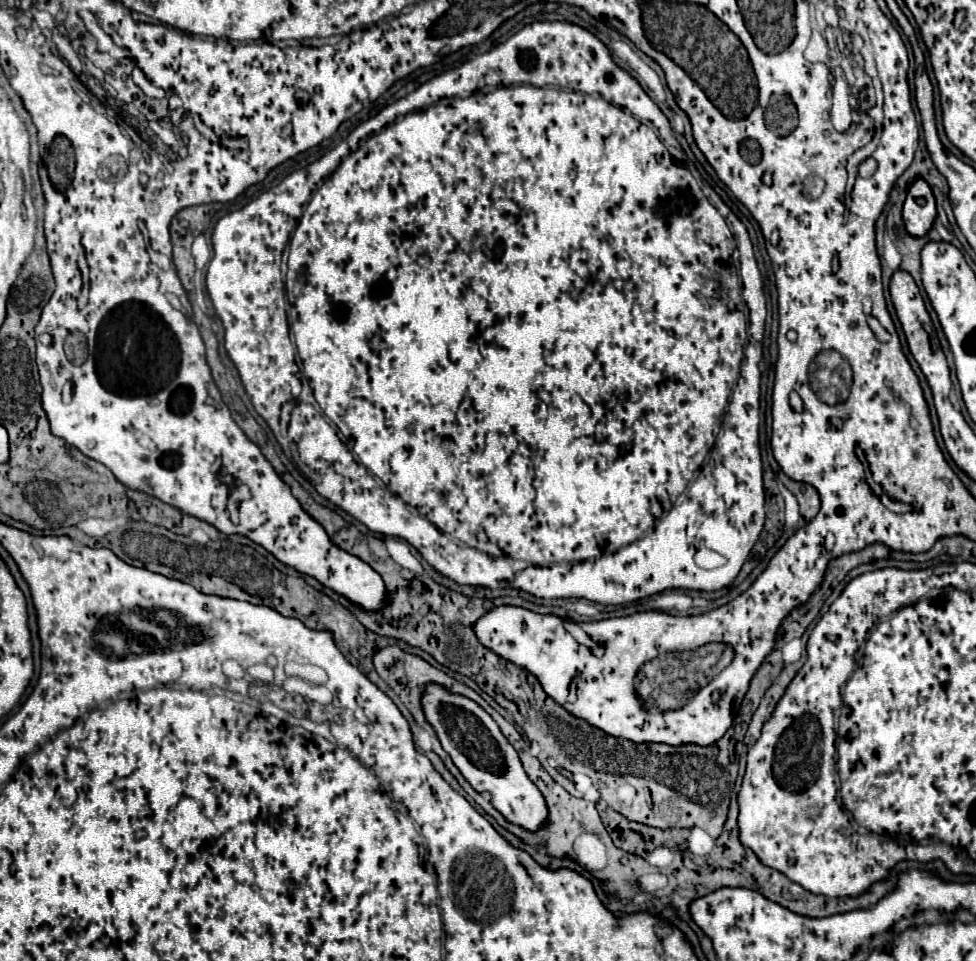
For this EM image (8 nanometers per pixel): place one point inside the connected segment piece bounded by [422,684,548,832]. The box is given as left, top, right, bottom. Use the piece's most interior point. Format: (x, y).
(486, 759)

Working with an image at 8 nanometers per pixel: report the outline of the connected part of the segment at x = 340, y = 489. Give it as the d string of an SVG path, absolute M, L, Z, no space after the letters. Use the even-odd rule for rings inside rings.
M534 22L534 24L530 24L530 26L526 26L526 28L522 28L522 30L520 30L520 32L516 32L516 34L514 34L514 36L512 36L512 38L508 38L508 40L506 40L506 42L504 42L504 44L500 44L500 46L496 46L496 48L492 48L492 50L490 50L490 52L486 52L486 54L482 54L482 56L476 56L476 58L472 58L472 60L468 60L468 62L466 62L466 64L462 64L462 66L458 66L458 68L454 68L454 70L448 70L448 72L444 72L444 74L440 74L440 76L436 76L436 78L432 78L432 80L428 80L428 82L426 82L426 84L422 84L422 86L420 86L420 88L418 88L418 90L414 90L414 92L412 92L412 94L408 94L408 96L406 96L406 98L402 98L402 100L398 100L398 102L394 102L394 104L390 104L390 106L386 106L386 108L384 108L384 110L382 110L382 112L380 112L380 114L378 114L378 116L374 116L374 118L370 118L370 120L368 120L368 122L364 122L364 124L362 124L362 126L358 126L358 130L354 130L354 132L352 132L352 134L350 134L350 138L346 138L346 140L344 140L344 142L342 142L342 144L340 144L340 146L338 146L338 148L334 148L334 150L332 150L332 152L328 152L328 154L326 154L326 156L324 156L324 158L322 158L322 160L318 160L318 162L314 162L314 164L310 164L310 166L308 166L308 168L306 168L306 170L298 170L298 172L294 172L294 174L290 174L290 176L288 176L288 178L286 178L286 180L284 180L284 182L282 182L282 184L278 184L278 186L276 186L276 188L272 188L272 190L268 190L268 192L264 192L264 194L262 194L262 196L258 196L258 198L256 198L256 200L252 200L252 202L250 202L250 204L246 204L246 206L244 206L244 208L242 208L242 210L236 210L236 212L230 212L230 214L226 214L226 216L224 216L224 218L220 218L220 220L218 220L218 224L216 224L216 228L214 228L214 234L212 234L212 246L214 246L214 258L212 258L212 262L210 262L210 266L208 266L208 274L206 274L206 288L208 288L208 294L210 294L210 300L212 300L212 304L214 304L214 308L216 308L216 316L217 316L217 318L218 318L218 319L219 319L219 320L222 320L222 326L224 326L224 332L226 332L226 334L224 334L224 340L226 340L226 352L228 352L228 356L230 356L230 360L232 360L232 362L234 362L234 366L236 366L236 370L238 370L238 374L240 374L240 380L242 380L242 384L244 384L244 388L246 388L246 392L248 392L248 396L250 396L250 400L252 400L252 404L254 404L254 408L256 408L256 412L258 412L258 414L260 414L260 416L262 416L262 418L264 418L264 420L266 420L266 424L268 424L268 426L270 426L270 428L272 428L272 432L274 432L274 436L276 436L276 440L278 440L278 442L280 442L280 446L282 446L282 450L284 450L284 452L286 452L286 454L288 454L288 458L292 458L292 460L296 460L296 462L298 462L298 464L300 464L300 466L302 466L302 468L304 468L304 470L306 470L306 476L308 476L308 478L310 478L310 480L312 480L312 486L314 486L314 488L316 488L316 492L318 492L318 494L320 494L320 496L324 496L324 498L328 498L328 500L330 500L330 502L334 502L334 504L336 504L336 506L338 506L338 508L342 508L342 510L346 510L346 512L348 512L348 514L350 514L350 516L354 516L354 518L356 518L356 520L360 520L360 522L362 522L362 524L364 524L364 526L368 526L368 528L370 528L370 530L372 530L372 532L380 532L380 534L384 534L384 536L396 536L396 538L402 538L402 540L406 540L406 542L410 542L410 544L412 544L412 546L416 546L416 550L418 550L418 552L420 552L420 554L422 554L422 556L424 556L424 558L426 558L426 560L428 560L428 564L430 564L430 566L432 566L432 568L436 568L436 570L438 570L438 572L440 572L440 574L442 574L442 576L446 576L446 578L450 578L450 580L454 580L454 582L458 582L458 584L468 584L468 586L486 586L486 588L504 588L504 586L512 586L512 588L520 588L520 590L524 590L524 592L530 592L530 594L534 594L534 596L538 596L538 598L586 598L586 600L590 600L590 602L600 602L600 604L626 604L626 602L634 602L634 600L640 600L640 598L646 598L646 596L652 596L652 594L658 594L658 592L664 592L664 590L672 590L672 588L686 588L686 590L708 590L708 592L712 592L712 590L720 590L720 588L724 588L724 586L728 586L728 584L730 584L730 582L732 582L732 580L734 580L734 578L736 578L736 574L738 574L738 572L740 572L740 568L742 568L742 566L743 566L743 564L744 564L744 563L745 563L745 562L746 562L746 558L748 558L748 554L750 554L750 550L752 550L752 546L754 546L754 544L756 544L756 540L758 540L758 536L760 536L760 532L762 532L762 529L763 529L763 526L764 526L764 485L763 485L763 468L762 468L762 460L760 460L760 448L759 448L759 422L760 422L760 386L761 386L761 373L760 373L760 370L759 370L759 366L758 366L758 365L759 365L759 362L760 362L760 361L761 361L761 359L762 359L762 354L763 354L763 351L762 351L762 341L763 341L763 338L764 338L764 328L765 328L765 322L766 322L766 317L767 317L767 308L766 308L766 299L765 299L765 294L764 294L764 290L763 290L763 282L762 282L762 276L760 276L760 270L758 270L758 264L756 264L756 258L754 258L754 252L752 252L752 242L750 242L750 238L748 238L748 232L746 232L746 226L744 226L744 224L742 224L742 222L740 222L740 220L738 220L738 218L736 218L736 216L734 216L734 214L732 214L732 212L730 212L730 208L728 208L728 206L724 206L724 204L722 204L722 200L720 200L720 196L718 196L718 194L716 194L716 192L714 192L714 190L712 190L712 188L710 188L710 186L708 186L708 184L704 184L704 192L706 192L706 196L708 196L708 198L706 198L706 196L704 196L704 192L702 192L702 190L700 190L700 186L698 186L698 182L696 182L696 180L694 180L694 176L692 176L692 174L690 174L690 170L688 170L688 168L686 168L686 166L680 166L680 164L674 164L674 160L672 160L672 154L670 154L670 152L668 152L668 150L666 150L666 146L667 146L667 147L675 147L675 148L677 148L677 149L680 149L680 148L681 148L681 146L680 146L680 144L679 144L679 143L678 143L678 141L677 141L677 140L676 140L676 138L675 138L675 137L674 137L674 134L673 134L673 131L672 131L672 129L671 129L671 127L670 127L670 123L669 123L669 121L668 121L668 119L667 119L667 117L666 117L666 116L665 116L665 115L664 115L664 114L663 114L663 112L662 112L662 111L661 111L661 110L660 110L660 109L659 109L659 107L658 107L658 106L657 106L657 105L656 105L656 104L655 104L655 103L654 103L654 102L653 102L653 101L652 101L652 100L650 100L650 96L648 96L648 94L646 94L646 92L644 92L644 90L642 90L642 86L640 86L640 84L638 84L638 80L634 80L634 78L632 78L632 76L630 76L630 74L628 74L628 72L626 72L626 70L624 70L624 68L620 68L620 66L618 66L618 64L616 64L616 62L614 62L614 60L612 60L612 56L610 56L610 52L608 52L608 48L606 48L606 46L604 46L604 44L602 44L602 42L600 42L600 40L598 40L598 38L596 38L596 36L594 36L594 34L590 34L590 32L588 32L588 30L584 30L584 28L580 28L580 26L576 26L576 24L570 24L570 22ZM288 242L290 242L290 256L288 256L288 272L286 272L286 284L284 284L284 278L282 278L282 272L280 272L280 264L282 264L282 252L284 252L284 248L286 248L286 244L288 244ZM736 246L738 246L738 247L737 247L737 249L738 249L738 252L739 252L739 262L740 262L740 265L739 265L739 273L740 273L740 276L742 276L742 282L740 282L740 276L738 276L738 270L736 270L736 266L734 266L734 262L732 262L732 252L734 252L734 248L736 248ZM286 298L288 298L288 302L290 302L290 314L292 314L292 332L294 332L294 344L296 344L296 348L298 348L298 356L300 356L300 360L302 360L302 366L304 366L304 376L306 376L306 378L308 378L308 384L310 384L310 388L312 388L312 394L314 394L314 398L316 398L316 402L318 402L318 406L320 406L320 410L316 410L316 408L314 408L314 406L312 406L312 404L304 404L304 402L300 402L300 400L298 400L298 396L300 396L300 390L302 390L302 382L300 382L300 378L302 378L302 374L300 374L300 368L298 368L298 364L296 364L296 356L294 356L294 344L292 344L292 340L290 340L290 326L288 326L288 316L286 316ZM722 424L726 424L726 426L724 426L724 434L722 434L722 436L720 436L720 438L718 438L718 440L716 440L716 442L714 442L714 438L716 438L716 432L720 432L720 428L722 428ZM338 432L340 432L340 434L342 434L342 436L344 436L344 438L346 438L346 440L348 440L348 444L344 444L344 442L342 442L342 440L340 440L340 436L338 436ZM408 506L412 506L412 508L414 508L414 510L416 510L416 512L418 512L418 516L414 516L414 512L410 512L410 510L408 510ZM702 532L711 532L711 539L710 539L710 538L708 538L708 537L706 537L706 538L704 538L704 539L702 539L702 538L700 538L700 534L702 534ZM714 554L718 554L718 556L720 556L720 558L726 558L726 560L728 560L728 562L726 562L726 564L722 564L722 562L720 562L720 564L718 564L718 566L714 566ZM510 560L524 560L524 562L528 562L528 566L526 566L526 570L520 570L520 572L518 572L518 574L516 574L516 572L514 572L514 570L512 570L512 566L510 566Z

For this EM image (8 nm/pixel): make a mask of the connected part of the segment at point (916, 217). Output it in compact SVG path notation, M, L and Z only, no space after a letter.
M916 178L910 184L906 200L904 200L902 218L904 218L906 230L912 236L924 236L930 230L930 226L936 218L936 202L934 202L934 194L924 178Z

